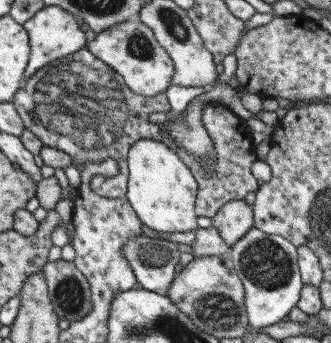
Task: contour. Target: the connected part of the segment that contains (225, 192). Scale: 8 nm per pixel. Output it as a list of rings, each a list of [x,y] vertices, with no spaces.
[[[222,103],[209,104],[203,109],[202,121],[205,123],[205,130],[212,138],[212,145],[216,150],[216,162],[210,162],[208,158],[196,158],[188,154],[182,146],[175,147],[174,153],[190,168],[197,181],[196,216],[214,218],[225,203],[244,200],[248,193],[258,190],[259,185],[252,175],[252,165],[260,157],[252,141],[252,132],[248,124],[227,106]]]

